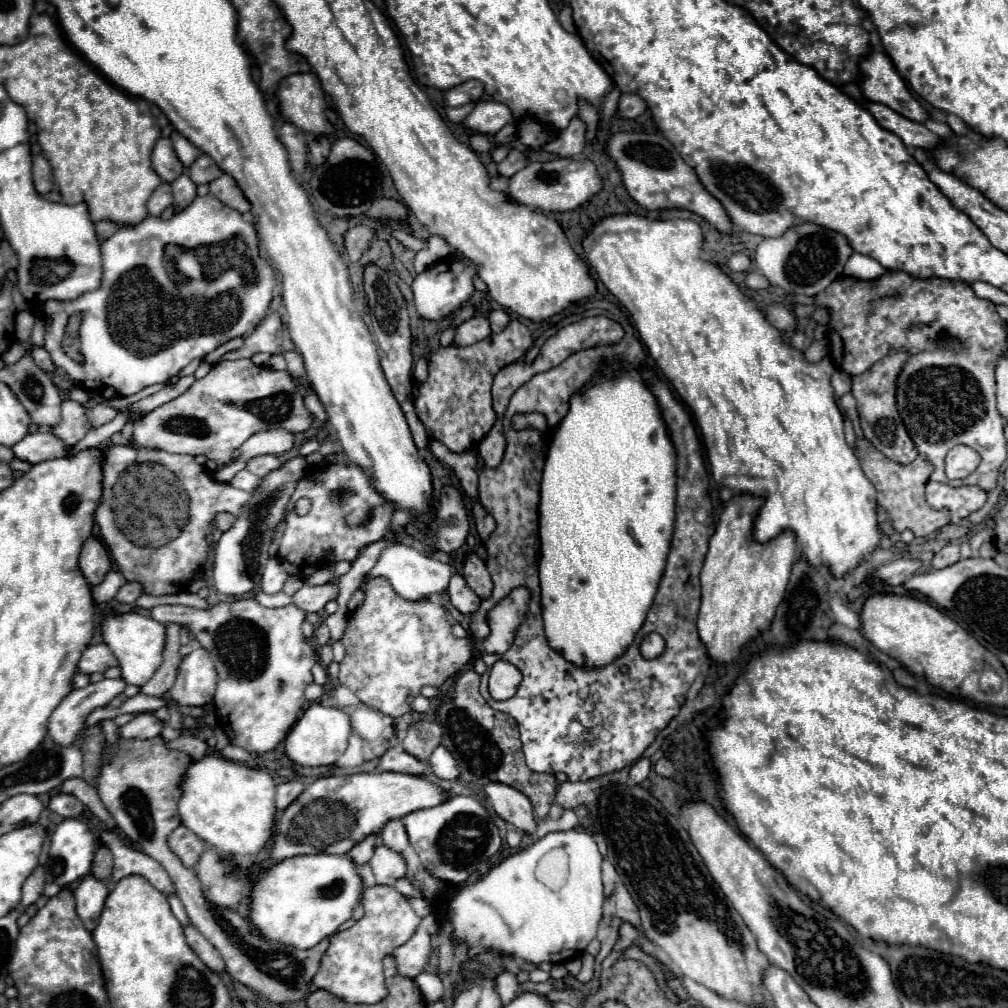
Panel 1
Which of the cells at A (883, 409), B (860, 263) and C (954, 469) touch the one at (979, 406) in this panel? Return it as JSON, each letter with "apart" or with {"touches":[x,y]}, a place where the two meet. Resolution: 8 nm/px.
{"A":{"touches":[895,390]},"B":{"touches":[864,279]},"C":{"touches":[946,454]}}

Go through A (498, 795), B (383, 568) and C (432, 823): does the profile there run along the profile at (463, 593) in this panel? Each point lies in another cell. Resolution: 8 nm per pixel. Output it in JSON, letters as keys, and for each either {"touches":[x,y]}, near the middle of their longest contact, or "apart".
{"A":"apart","B":{"touches":[449,580]},"C":"apart"}

